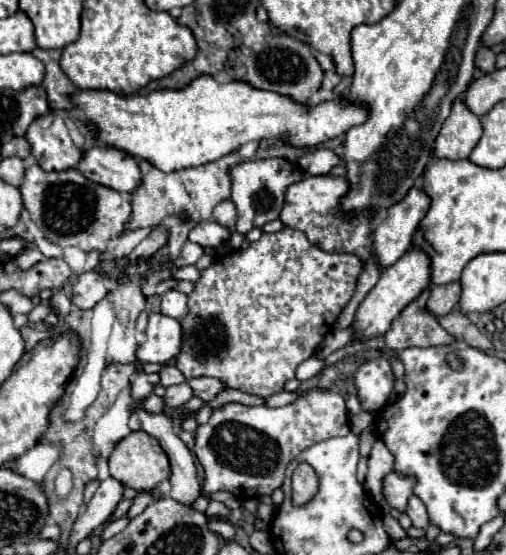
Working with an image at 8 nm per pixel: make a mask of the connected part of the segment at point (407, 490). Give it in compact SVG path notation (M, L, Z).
M391 471L383 479L383 497L391 507L405 511L407 499L411 495L413 495L413 481L409 481L409 477L399 477L395 471Z

